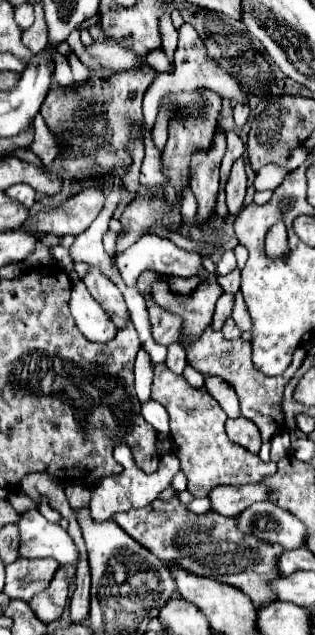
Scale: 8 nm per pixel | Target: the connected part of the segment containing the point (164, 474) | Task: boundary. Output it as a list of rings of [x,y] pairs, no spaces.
[[[117,442],[113,454],[115,454],[115,460],[123,464],[123,472],[117,474],[117,476],[107,476],[97,486],[91,486],[91,502],[89,502],[89,508],[91,508],[91,516],[95,520],[109,520],[117,512],[127,512],[127,510],[143,508],[143,506],[151,504],[159,496],[159,492],[165,490],[171,484],[175,472],[179,470],[177,456],[161,456],[161,464],[159,464],[159,470],[157,472],[153,472],[153,474],[141,472],[135,466],[133,454],[129,452],[129,446],[125,446],[125,442]]]

